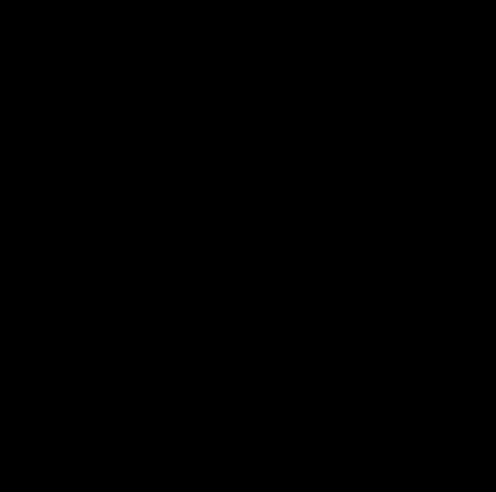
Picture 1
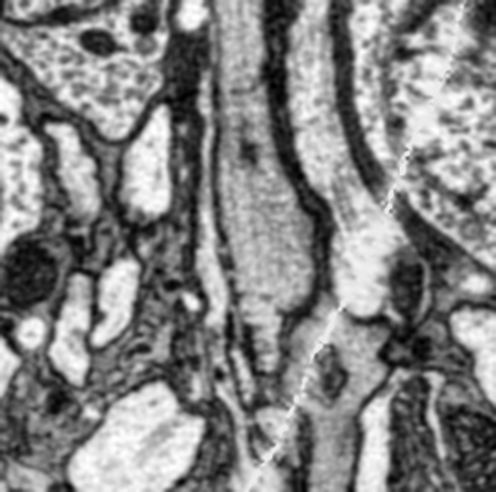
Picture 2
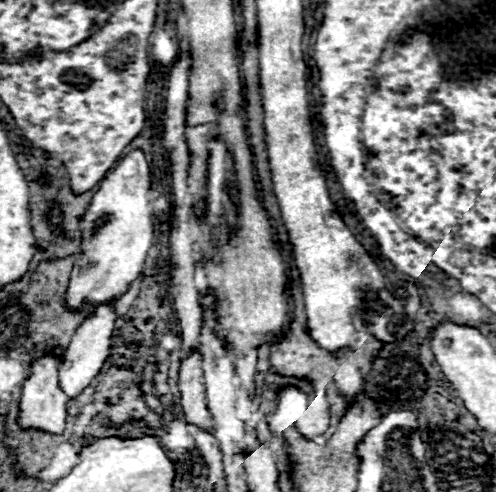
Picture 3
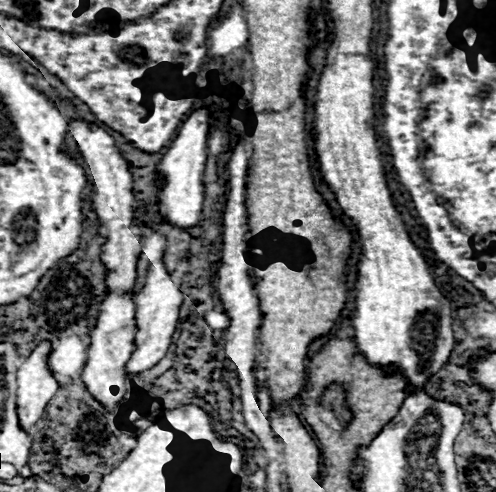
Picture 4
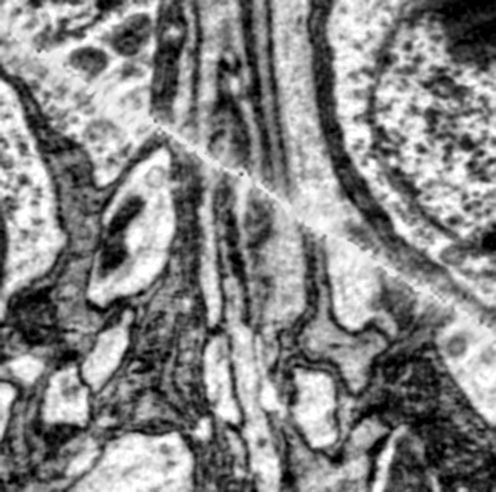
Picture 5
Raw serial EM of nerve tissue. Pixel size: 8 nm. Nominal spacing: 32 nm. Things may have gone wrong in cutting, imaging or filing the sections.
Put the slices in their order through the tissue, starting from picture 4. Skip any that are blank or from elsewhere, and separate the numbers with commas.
4, 2, 3, 5

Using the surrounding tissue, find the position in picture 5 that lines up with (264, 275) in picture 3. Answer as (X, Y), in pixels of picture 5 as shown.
(289, 264)

